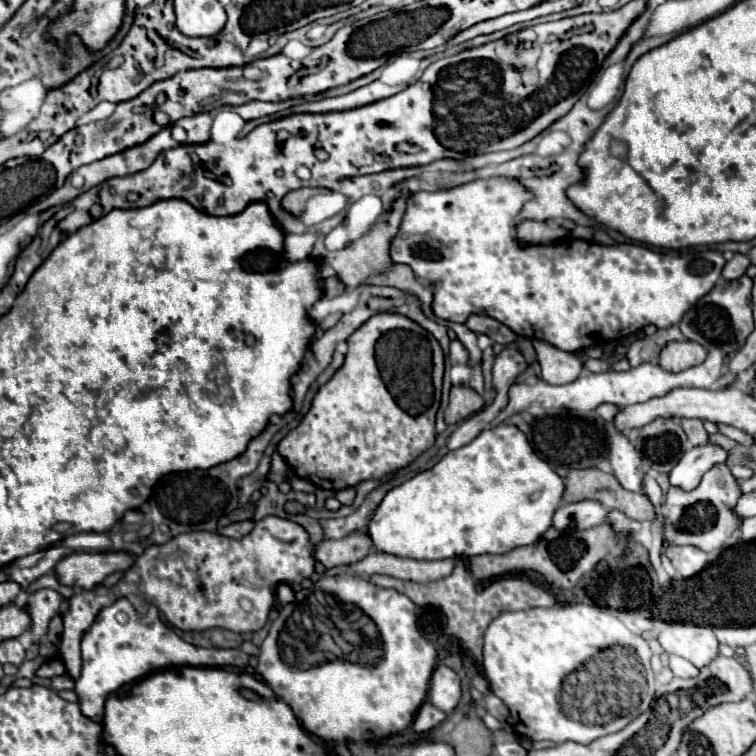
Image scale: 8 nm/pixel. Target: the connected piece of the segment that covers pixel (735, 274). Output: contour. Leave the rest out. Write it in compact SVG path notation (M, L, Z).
M735 254L735 256L725 264L725 268L723 268L723 278L727 278L727 280L737 280L737 278L741 278L741 276L745 274L745 270L747 270L749 264L751 264L751 262L749 262L749 258L747 258L745 254Z

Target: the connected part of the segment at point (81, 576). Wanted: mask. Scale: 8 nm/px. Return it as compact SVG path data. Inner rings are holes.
M73 552L65 556L55 572L61 584L79 586L83 590L93 590L109 574L117 570L129 570L133 566L133 556L129 552Z

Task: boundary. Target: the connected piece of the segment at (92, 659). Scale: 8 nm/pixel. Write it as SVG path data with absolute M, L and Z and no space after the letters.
M119 598L115 604L103 608L93 626L85 632L81 640L83 672L75 680L75 694L79 696L79 706L85 716L95 722L103 720L103 706L111 692L127 682L143 678L147 674L159 672L171 666L235 666L245 668L249 656L237 650L221 648L197 648L183 638L179 638L171 628L167 628L157 614L155 604L149 604L145 614L139 614L129 598Z

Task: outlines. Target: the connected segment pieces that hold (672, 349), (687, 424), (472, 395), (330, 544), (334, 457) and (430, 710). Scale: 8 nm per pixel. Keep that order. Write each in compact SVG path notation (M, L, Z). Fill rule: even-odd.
M691 340L669 342L661 350L659 366L669 372L681 372L685 368L701 364L705 358L707 358L707 350L697 342L691 342Z
M681 418L679 424L685 430L685 434L693 446L707 444L707 430L705 430L705 426L703 426L705 422L701 418Z
M453 386L449 406L445 410L445 422L457 424L485 406L483 398L469 386Z
M353 532L341 540L321 540L315 550L315 558L325 568L349 566L369 554L371 538L365 532Z
M383 312L375 314L359 330L355 330L349 336L347 344L349 350L345 354L343 366L333 374L333 378L327 384L323 384L317 390L311 408L301 420L301 424L295 430L291 430L277 446L277 452L295 470L295 474L313 482L319 488L325 488L331 482L333 490L343 490L347 486L357 486L361 480L377 480L387 472L401 470L403 466L413 462L421 452L435 444L435 415L439 408L425 410L423 414L419 414L419 398L421 392L425 392L425 388L431 390L433 380L435 384L439 380L441 388L445 358L443 354L439 354L439 358L435 354L433 358L433 352L443 352L438 341L427 330L419 328L413 320L403 318L401 314Z
M423 702L419 712L417 712L417 718L413 722L413 730L417 734L421 732L429 732L431 728L435 728L441 720L445 718L445 714L441 710L437 710L435 706L429 706L429 702Z

